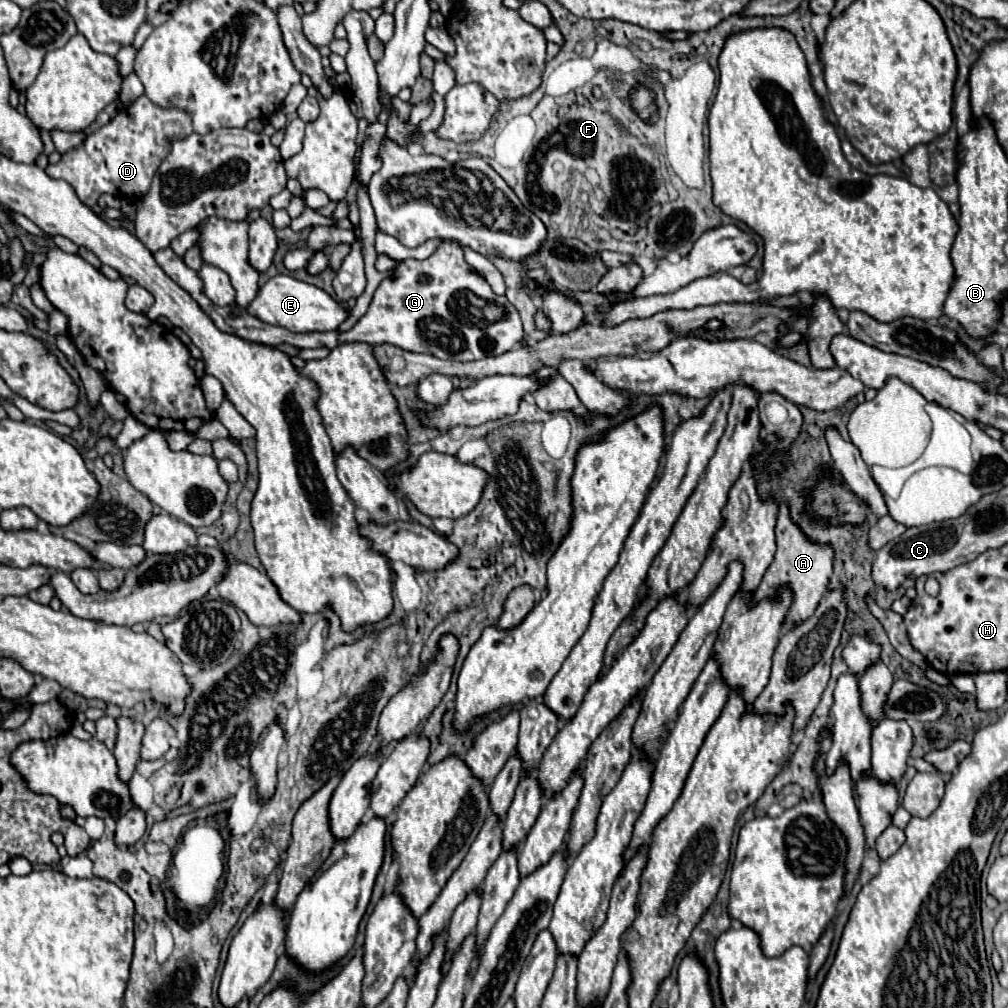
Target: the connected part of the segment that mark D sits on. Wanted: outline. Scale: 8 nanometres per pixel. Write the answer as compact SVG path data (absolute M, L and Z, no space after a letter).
M141 95L121 109L107 125L91 133L81 147L63 153L61 161L49 165L45 173L53 179L67 181L87 207L93 207L101 193L141 199L149 191L157 167L169 155L169 143L173 143L173 139L185 139L185 135L191 133L193 129L187 111L177 111L177 107L157 107Z

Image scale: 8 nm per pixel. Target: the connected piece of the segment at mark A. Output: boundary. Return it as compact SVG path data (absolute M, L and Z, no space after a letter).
M785 505L779 507L777 513L777 527L775 527L775 541L777 541L777 551L775 559L769 565L769 569L763 575L763 581L759 589L755 591L757 599L765 599L765 595L773 595L773 587L781 587L781 583L789 583L793 587L793 607L789 607L789 619L785 623L803 623L813 615L817 609L817 603L825 597L829 577L833 573L833 549L821 547L811 543L789 519L789 509Z

